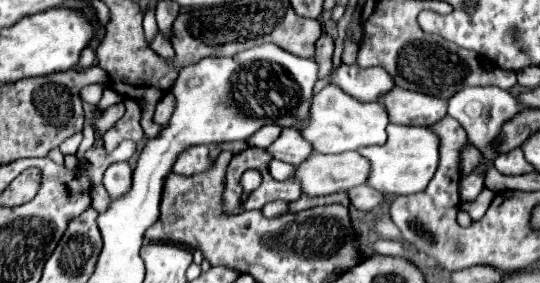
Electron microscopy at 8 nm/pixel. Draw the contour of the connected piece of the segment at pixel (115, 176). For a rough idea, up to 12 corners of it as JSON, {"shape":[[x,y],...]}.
{"shape":[[128,162],[108,166],[102,184],[112,200],[132,188]]}

